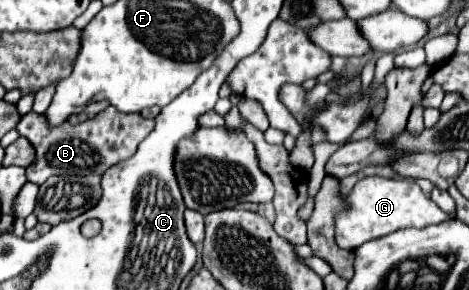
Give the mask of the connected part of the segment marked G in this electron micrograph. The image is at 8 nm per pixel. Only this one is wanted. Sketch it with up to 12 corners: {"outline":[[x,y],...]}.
{"outline":[[364,177],[336,217],[356,249],[452,219],[414,179]]}

